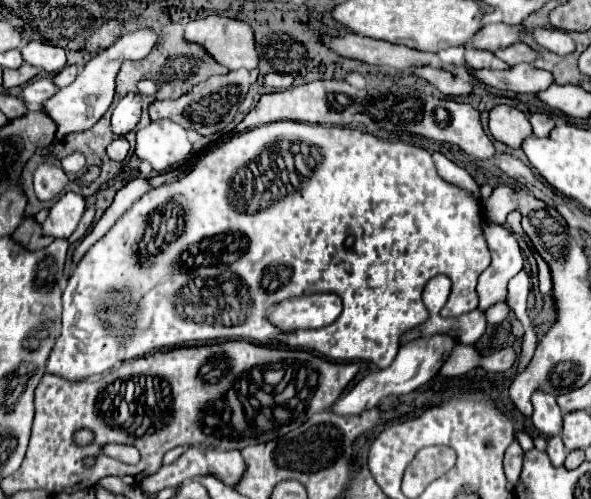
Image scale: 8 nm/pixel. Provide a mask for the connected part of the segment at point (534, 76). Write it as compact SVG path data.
M518 64L506 70L474 70L464 66L464 70L474 76L478 82L484 82L498 90L510 90L518 94L538 94L546 90L554 78L546 70L538 70L532 64Z

